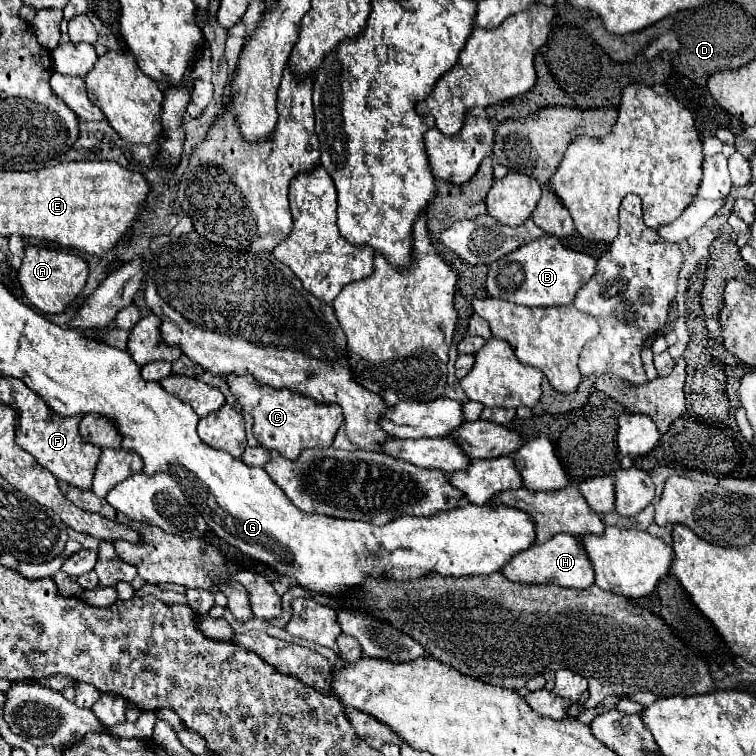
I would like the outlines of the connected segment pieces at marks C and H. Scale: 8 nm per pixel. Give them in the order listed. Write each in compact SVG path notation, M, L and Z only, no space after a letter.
M250 374L226 378L230 392L236 396L236 400L242 404L244 412L248 412L254 418L254 436L258 444L266 450L276 450L284 458L298 458L302 450L306 448L328 448L334 442L334 436L342 424L342 410L340 406L332 404L316 404L310 398L298 396L290 392L288 388L276 390L272 386L256 382Z
M556 534L544 544L532 546L532 550L516 554L508 566L504 566L504 576L512 582L522 584L556 584L566 588L590 588L594 584L594 568L582 546L582 542L572 534Z

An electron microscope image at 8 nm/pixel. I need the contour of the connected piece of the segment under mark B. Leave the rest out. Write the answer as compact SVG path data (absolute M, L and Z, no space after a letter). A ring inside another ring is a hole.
M542 236L524 248L490 264L488 294L522 306L568 306L574 294L594 274L596 260L588 254L568 250L556 236Z

